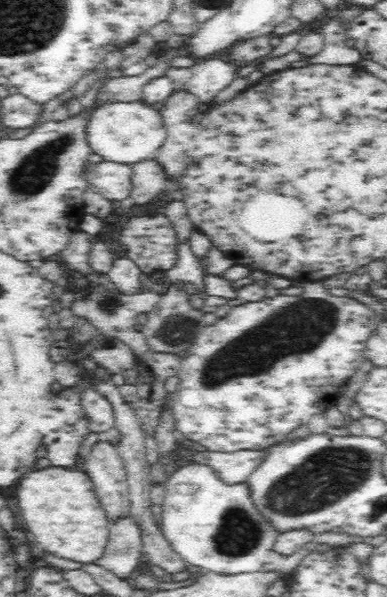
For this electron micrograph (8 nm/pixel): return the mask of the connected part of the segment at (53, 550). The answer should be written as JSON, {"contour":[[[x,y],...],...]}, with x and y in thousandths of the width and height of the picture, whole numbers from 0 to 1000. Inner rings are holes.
{"contour":[[[145,781],[78,791],[47,804],[41,844],[52,851],[52,868],[83,891],[88,905],[134,931],[222,945],[253,938],[269,928],[284,869],[243,831],[238,811],[212,791]]]}

